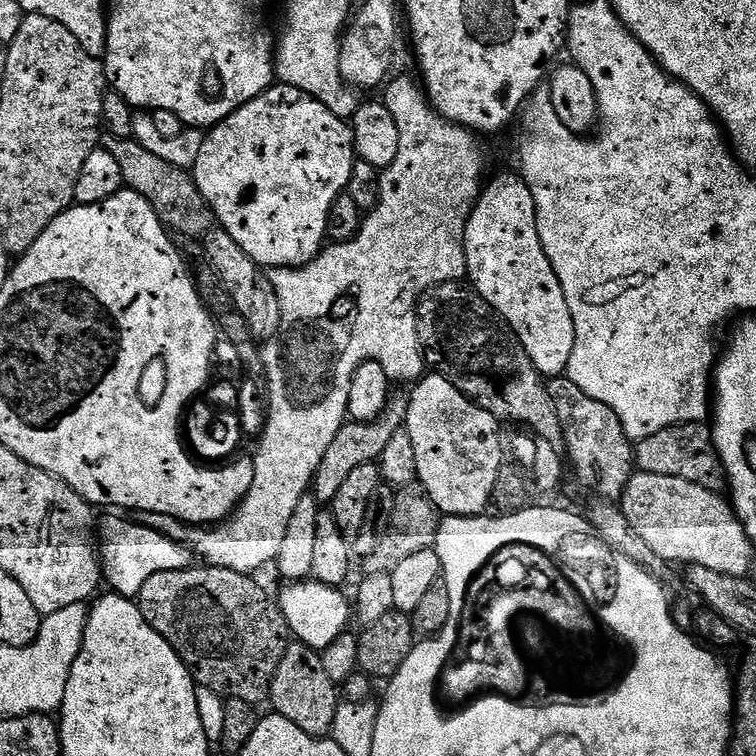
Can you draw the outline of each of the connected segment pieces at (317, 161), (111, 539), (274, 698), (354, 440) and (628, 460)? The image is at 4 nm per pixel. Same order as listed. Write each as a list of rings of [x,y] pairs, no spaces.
[[[277,83],[250,103],[243,104],[237,112],[230,114],[221,124],[216,125],[205,135],[196,159],[194,177],[202,198],[212,208],[215,223],[219,227],[225,228],[230,234],[230,238],[234,238],[234,242],[238,242],[238,246],[242,246],[242,250],[246,250],[246,254],[250,254],[252,261],[261,269],[300,268],[304,264],[309,264],[325,247],[331,207],[334,206],[335,200],[346,192],[352,167],[356,165],[357,159],[352,129],[345,121],[340,120],[330,110],[326,110],[326,106],[322,106],[322,102],[318,102],[310,94],[306,94],[289,84]]]
[[[108,514],[104,521],[98,524],[98,555],[102,569],[102,580],[108,584],[113,593],[129,598],[139,597],[142,586],[154,578],[154,574],[162,574],[166,570],[182,570],[193,567],[194,557],[178,542],[170,542],[158,530],[150,530],[146,526],[123,520],[123,515]]]
[[[299,642],[289,643],[272,679],[271,711],[282,718],[290,718],[290,722],[294,722],[298,730],[317,738],[324,738],[331,733],[337,703],[338,686],[326,675],[320,652]]]
[[[392,394],[389,395],[383,416],[365,424],[361,420],[352,420],[343,424],[338,430],[338,434],[334,434],[334,442],[330,442],[330,447],[326,449],[326,455],[322,457],[322,462],[318,466],[316,476],[312,479],[310,492],[316,497],[316,503],[321,506],[331,505],[334,494],[338,494],[342,482],[346,482],[346,477],[357,466],[379,461],[382,450],[386,450],[390,438],[394,438],[394,434],[405,427],[407,418],[408,396]]]
[[[567,375],[557,376],[547,381],[548,393],[550,394],[550,402],[554,402],[554,410],[558,414],[558,422],[560,429],[564,431],[564,442],[562,445],[563,451],[566,453],[567,463],[570,465],[570,472],[576,475],[576,480],[584,488],[589,488],[590,491],[604,502],[616,502],[621,499],[626,490],[626,486],[630,482],[634,471],[634,444],[629,440],[626,430],[622,430],[622,422],[618,422],[618,414],[614,414],[614,410],[610,410],[610,406],[602,406],[602,402],[594,402],[594,398],[590,398],[590,394],[586,394],[586,390],[578,390],[578,386],[574,386],[574,382],[568,379]]]

